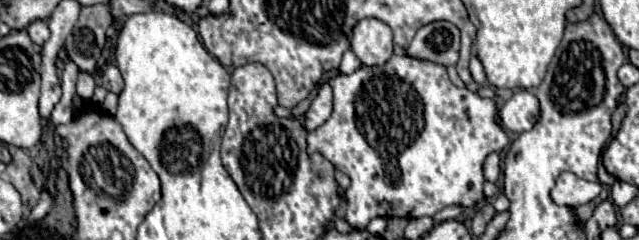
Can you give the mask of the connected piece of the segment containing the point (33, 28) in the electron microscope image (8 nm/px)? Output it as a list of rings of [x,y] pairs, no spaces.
[[[33,21],[29,27],[29,37],[33,43],[37,45],[43,45],[47,39],[49,39],[49,27],[47,27],[47,21]]]

